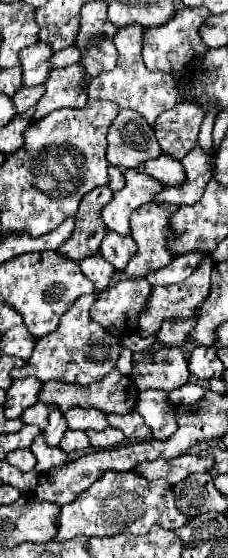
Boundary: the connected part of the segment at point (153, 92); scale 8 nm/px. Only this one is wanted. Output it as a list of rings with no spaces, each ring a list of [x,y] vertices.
[[[128,25],[128,29],[118,29],[114,37],[118,49],[118,63],[114,71],[100,73],[88,89],[90,99],[108,99],[116,101],[122,109],[132,109],[146,119],[150,127],[154,127],[160,113],[172,109],[178,103],[178,87],[172,75],[162,71],[150,71],[142,61],[142,43],[144,43],[144,29],[140,25]]]

